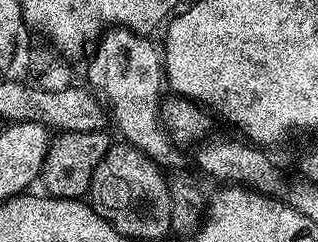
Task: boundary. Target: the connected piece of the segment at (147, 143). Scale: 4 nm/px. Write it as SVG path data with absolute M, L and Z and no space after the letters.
M109 28L105 32L87 64L86 83L107 103L111 122L126 143L151 157L163 170L183 169L187 164L184 151L168 138L168 133L159 123L163 100L161 84L163 88L165 75L158 47L156 50L148 37L127 28Z

